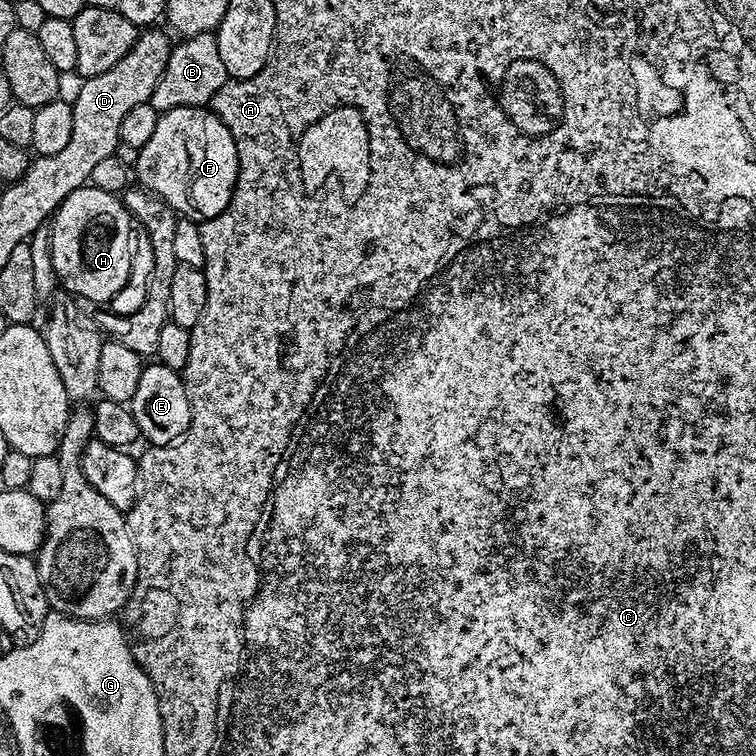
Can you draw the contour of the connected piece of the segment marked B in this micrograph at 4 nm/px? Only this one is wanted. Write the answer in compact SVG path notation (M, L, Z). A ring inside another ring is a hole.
M204 32L198 35L185 37L179 41L167 60L166 70L158 85L154 88L149 103L157 112L168 112L170 109L178 109L182 105L194 105L205 107L230 78L226 70L225 62L218 51L218 42L215 33Z

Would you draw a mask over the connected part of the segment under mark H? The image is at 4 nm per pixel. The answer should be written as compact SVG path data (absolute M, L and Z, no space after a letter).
M85 186L74 190L74 194L70 194L62 201L50 220L53 266L59 283L63 285L63 287L68 287L69 289L67 289L67 291L71 293L73 297L79 298L78 296L81 296L82 299L89 300L92 304L104 304L107 300L114 299L115 296L127 286L128 275L132 272L132 228L134 229L132 213L124 207L124 201L119 195L112 195L105 190L100 190L93 186Z

